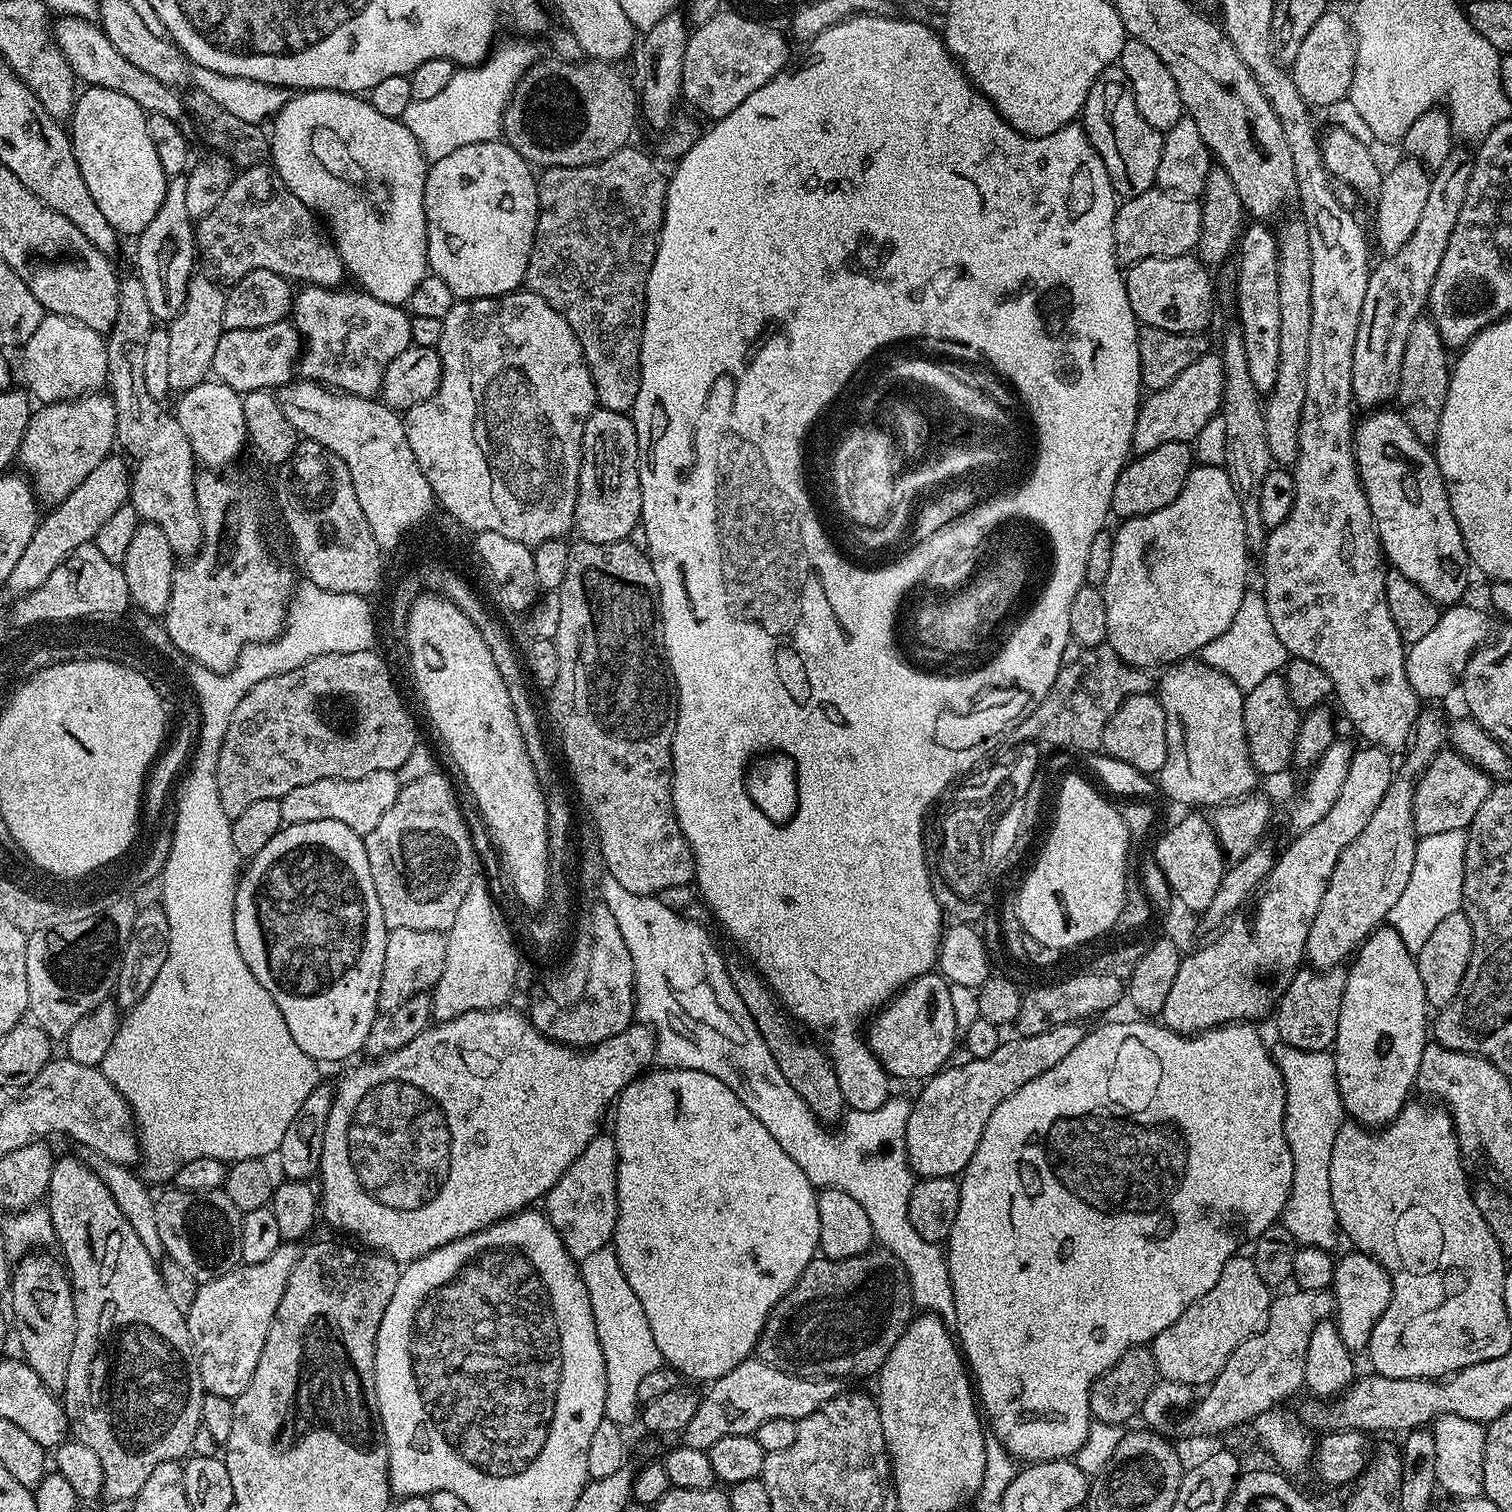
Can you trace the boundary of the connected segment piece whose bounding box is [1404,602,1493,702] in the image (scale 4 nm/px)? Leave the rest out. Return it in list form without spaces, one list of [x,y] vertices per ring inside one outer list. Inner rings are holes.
[[[1468,602],[1445,607],[1437,624],[1421,640],[1407,645],[1404,653],[1406,678],[1421,701],[1436,702],[1439,696],[1451,694],[1452,683],[1455,680],[1457,683],[1463,677],[1466,662],[1489,639],[1493,631],[1492,624],[1488,621],[1489,613],[1485,612],[1480,608],[1471,608]]]

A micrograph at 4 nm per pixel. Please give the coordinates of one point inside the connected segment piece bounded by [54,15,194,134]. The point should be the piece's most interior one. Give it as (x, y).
(92, 57)

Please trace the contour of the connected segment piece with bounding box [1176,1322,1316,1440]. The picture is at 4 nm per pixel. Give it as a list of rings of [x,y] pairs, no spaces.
[[[1266,1322],[1254,1336],[1251,1336],[1238,1346],[1234,1354],[1227,1359],[1216,1380],[1207,1387],[1206,1396],[1202,1402],[1197,1401],[1190,1409],[1190,1414],[1184,1415],[1176,1424],[1176,1434],[1184,1440],[1198,1440],[1216,1435],[1219,1430],[1228,1430],[1246,1422],[1251,1423],[1276,1407],[1280,1401],[1296,1393],[1304,1385],[1306,1349],[1309,1346],[1309,1336],[1316,1324],[1269,1324]]]

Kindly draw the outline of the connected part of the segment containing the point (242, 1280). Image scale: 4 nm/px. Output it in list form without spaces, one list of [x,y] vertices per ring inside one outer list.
[[[281,1242],[278,1250],[266,1258],[266,1262],[242,1262],[234,1270],[213,1280],[205,1280],[197,1287],[194,1306],[190,1306],[186,1319],[205,1393],[222,1394],[222,1398],[235,1400],[242,1390],[246,1390],[246,1386],[250,1386],[254,1370],[258,1370],[258,1358],[262,1358],[262,1346],[266,1346],[266,1334],[270,1334],[274,1314],[278,1314],[278,1302],[282,1302],[282,1294],[286,1294],[286,1282],[301,1258],[300,1247],[296,1242]]]

